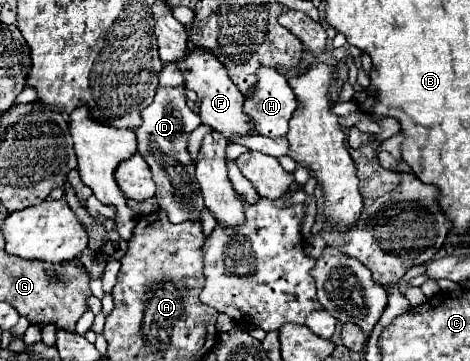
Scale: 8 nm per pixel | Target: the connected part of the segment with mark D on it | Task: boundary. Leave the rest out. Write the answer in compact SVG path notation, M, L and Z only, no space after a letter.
M158 88L154 102L142 110L144 124L136 130L138 136L138 154L148 162L152 170L152 180L156 184L156 200L158 208L168 214L172 224L180 224L186 220L200 220L204 210L204 200L198 188L198 180L194 176L194 164L186 150L188 136L192 130L200 126L200 116L186 106L184 88Z

